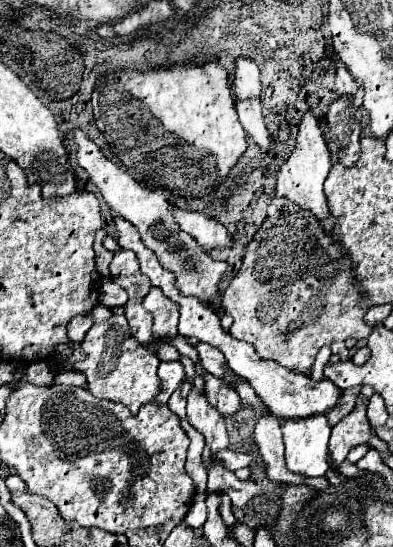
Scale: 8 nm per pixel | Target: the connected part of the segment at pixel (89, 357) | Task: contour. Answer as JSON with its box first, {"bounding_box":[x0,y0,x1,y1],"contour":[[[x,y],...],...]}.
{"bounding_box":[74,314,160,414],"contour":[[[114,314],[110,320],[92,326],[88,334],[84,336],[82,350],[86,354],[86,360],[78,362],[74,368],[86,374],[88,390],[96,398],[122,402],[124,406],[128,406],[132,414],[136,414],[142,404],[152,402],[154,396],[158,394],[160,380],[156,376],[156,370],[160,366],[160,360],[150,348],[144,348],[134,340],[134,336],[130,334],[126,316]]]}

